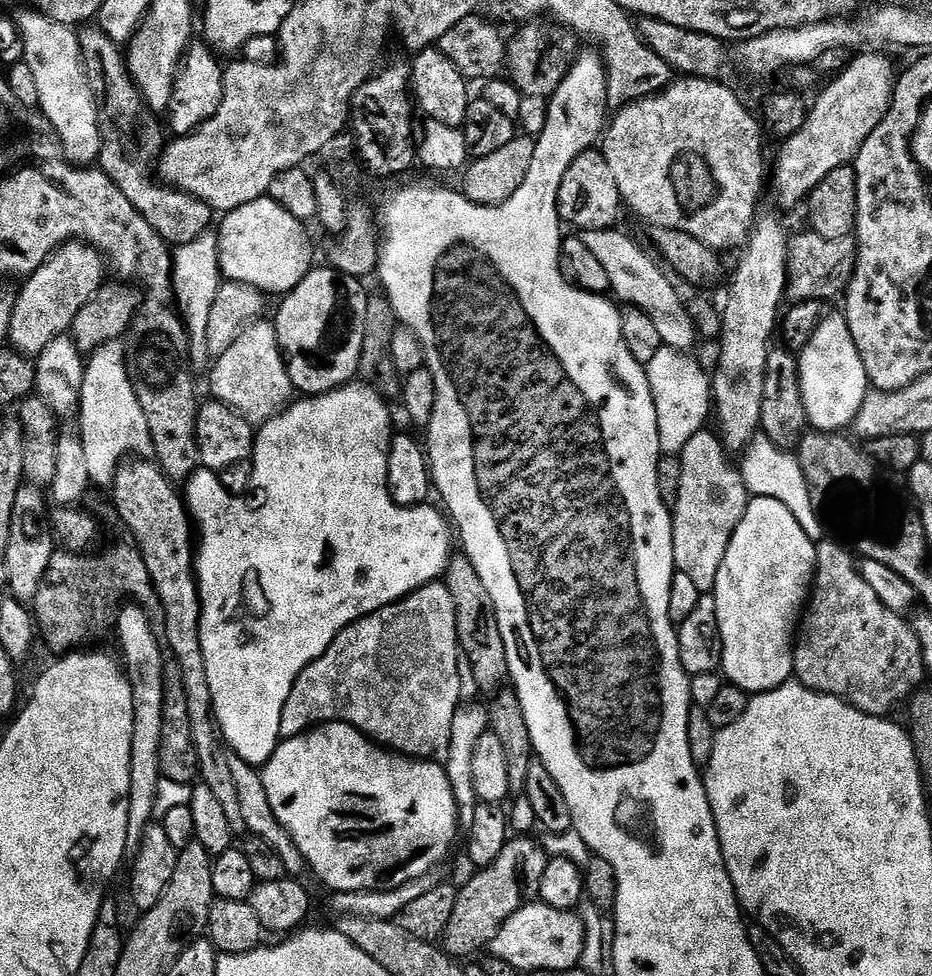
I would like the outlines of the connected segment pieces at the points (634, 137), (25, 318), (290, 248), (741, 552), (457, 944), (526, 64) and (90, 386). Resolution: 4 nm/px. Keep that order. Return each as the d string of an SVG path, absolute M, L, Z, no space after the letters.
M699 78L677 79L675 82L669 84L663 92L659 92L657 96L648 96L645 100L635 100L633 104L628 104L625 108L619 109L619 111L617 111L615 115L611 117L610 123L607 125L606 131L602 137L602 151L604 153L604 157L606 158L606 162L610 162L610 170L614 173L614 182L620 191L620 199L625 205L627 205L627 207L629 204L629 206L632 207L642 219L649 220L649 225L658 228L669 228L670 230L682 230L684 234L694 234L694 238L698 238L698 242L706 242L706 246L710 246L711 248L715 248L717 250L736 247L736 249L739 249L741 245L747 241L758 219L758 211L756 212L756 207L758 207L760 204L760 191L762 191L763 188L766 188L766 172L764 176L764 144L762 141L760 141L760 132L762 133L761 121L757 119L757 117L756 120L754 117L752 117L751 110L748 109L747 106L744 105L743 102L740 101L730 89L728 89L728 87L729 85L727 83L718 80L701 80Z
M70 240L61 248L53 252L52 257L44 265L32 273L23 281L22 287L16 296L16 306L14 308L14 322L10 326L11 347L28 358L35 358L40 355L54 338L65 335L71 329L74 318L78 318L78 310L94 298L94 294L100 291L106 283L104 277L104 264L102 253L99 248L93 248L91 244L83 240Z
M265 198L246 202L246 206L238 206L233 212L227 213L224 220L218 224L218 235L220 237L220 270L225 281L233 280L250 284L259 288L265 294L280 292L287 294L293 292L306 278L306 274L312 271L312 240L308 237L305 221L294 218L290 210L286 210L275 198Z
M752 496L748 501L748 509L738 522L738 530L734 530L734 538L730 538L730 546L726 546L726 558L722 558L722 566L718 566L718 578L714 595L716 598L716 609L718 610L718 630L722 634L722 676L727 683L749 694L769 692L778 686L789 683L793 679L794 669L792 667L792 653L798 635L798 625L802 620L802 613L810 599L810 593L816 579L816 549L818 544L807 537L806 531L798 524L798 519L780 501L774 498Z
M513 835L502 846L502 854L494 858L490 866L479 869L457 891L454 914L450 917L450 926L446 926L446 934L442 947L453 958L472 956L489 947L498 934L498 930L526 902L532 902L540 895L542 874L546 874L549 855L544 851L541 841L531 840L528 836Z
M536 18L525 23L524 28L508 44L507 71L510 79L524 96L550 98L562 86L562 78L572 69L578 55L577 37L572 29L563 27L548 18Z
M120 340L102 346L87 357L80 391L79 420L78 435L86 450L86 463L90 466L90 478L95 487L111 489L125 458L133 454L144 458L153 451L150 422L146 422L146 410L142 410L142 402L132 384L126 348Z

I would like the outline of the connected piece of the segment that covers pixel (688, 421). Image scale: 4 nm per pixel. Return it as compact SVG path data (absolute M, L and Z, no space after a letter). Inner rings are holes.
M662 346L646 365L648 381L652 387L654 410L658 414L658 438L664 454L678 454L694 438L694 434L705 431L704 424L714 412L712 381L709 373L688 352Z

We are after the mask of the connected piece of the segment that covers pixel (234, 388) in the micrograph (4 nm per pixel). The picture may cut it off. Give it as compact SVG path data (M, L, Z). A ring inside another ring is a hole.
M261 318L250 325L226 351L215 357L210 368L211 395L238 410L238 414L242 414L242 418L246 418L253 426L265 424L283 412L294 396L288 362L278 342L275 323L268 321L267 324L266 321Z

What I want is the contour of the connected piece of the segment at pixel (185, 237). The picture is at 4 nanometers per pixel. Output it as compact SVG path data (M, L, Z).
M98 26L81 27L78 35L88 80L102 93L99 167L116 183L118 190L130 198L130 206L134 206L134 210L138 210L138 214L142 214L142 218L146 218L146 222L150 222L150 226L154 226L170 246L202 238L202 234L213 227L214 209L188 192L165 186L154 175L154 165L166 144L164 128L160 125L161 117L144 101L140 87L128 68L125 49L115 44Z

